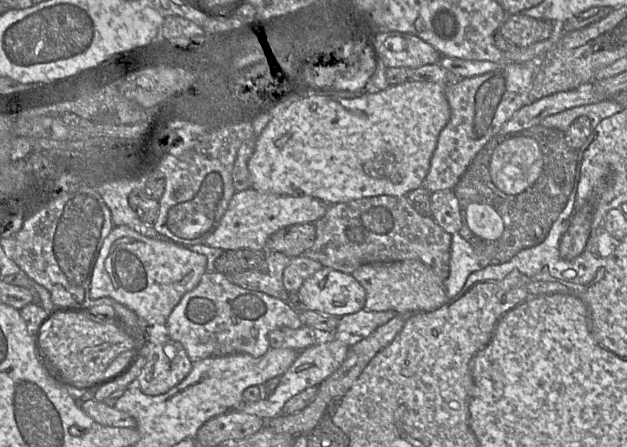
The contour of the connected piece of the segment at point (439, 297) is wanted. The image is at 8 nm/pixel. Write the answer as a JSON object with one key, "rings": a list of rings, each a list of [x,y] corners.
{"rings":[[[420,260],[366,264],[351,275],[366,291],[364,310],[367,311],[394,311],[397,315],[427,313],[440,308],[448,300],[444,281]]]}

